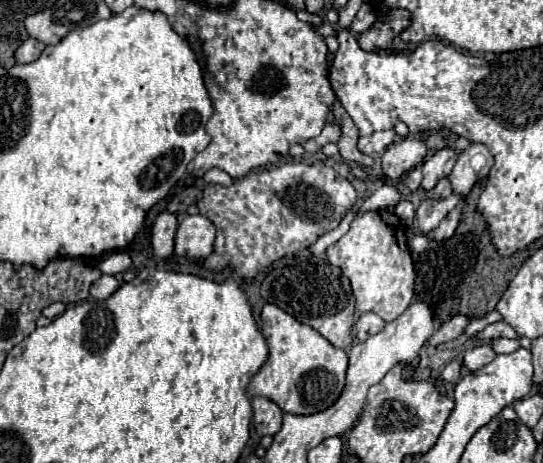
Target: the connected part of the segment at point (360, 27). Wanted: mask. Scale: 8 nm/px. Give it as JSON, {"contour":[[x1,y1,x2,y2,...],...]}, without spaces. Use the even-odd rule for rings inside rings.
{"contour":[[363,3,361,9,359,9,359,13,355,15,355,19,353,19,353,23,351,23,351,31,355,31,355,33,363,33,363,31,367,31,367,29,371,27,371,23,373,23,375,19,377,19,377,17,375,17,371,5]]}

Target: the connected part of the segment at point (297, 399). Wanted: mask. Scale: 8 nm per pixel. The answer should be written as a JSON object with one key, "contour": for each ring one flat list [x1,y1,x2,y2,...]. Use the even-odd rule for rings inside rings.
{"contour":[[269,303,261,311,261,333,269,345,269,359,247,385,251,397,267,397,291,415,319,413,341,397,347,371,347,353,343,349,335,349,313,327,295,321,289,313]]}

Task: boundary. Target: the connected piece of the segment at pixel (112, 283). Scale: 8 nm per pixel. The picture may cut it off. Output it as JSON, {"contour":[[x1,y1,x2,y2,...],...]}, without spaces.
{"contour":[[101,275,93,285,91,285,91,297,95,299,107,299,115,289,119,287,117,279,111,275]]}

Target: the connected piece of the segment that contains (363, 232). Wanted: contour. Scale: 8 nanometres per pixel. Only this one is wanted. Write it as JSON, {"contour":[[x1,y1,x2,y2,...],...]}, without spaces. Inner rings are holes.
{"contour":[[379,209,357,215,351,223,351,229,337,243,327,247,327,259,349,277,355,295,355,307,359,311,377,313,389,323,411,305,417,273,407,249,405,225,395,213]]}

